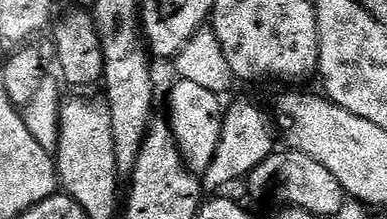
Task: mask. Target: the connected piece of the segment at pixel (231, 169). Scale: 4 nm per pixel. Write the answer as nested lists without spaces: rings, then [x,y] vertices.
[[[238,101],[234,106],[225,110],[222,119],[222,130],[220,131],[220,143],[216,147],[216,155],[212,159],[212,163],[206,168],[204,174],[204,185],[207,190],[218,189],[214,191],[222,191],[225,185],[230,185],[233,181],[249,178],[250,172],[254,170],[260,163],[264,163],[264,159],[268,159],[271,153],[275,152],[274,133],[276,137],[276,125],[270,117],[257,105],[254,101]]]

